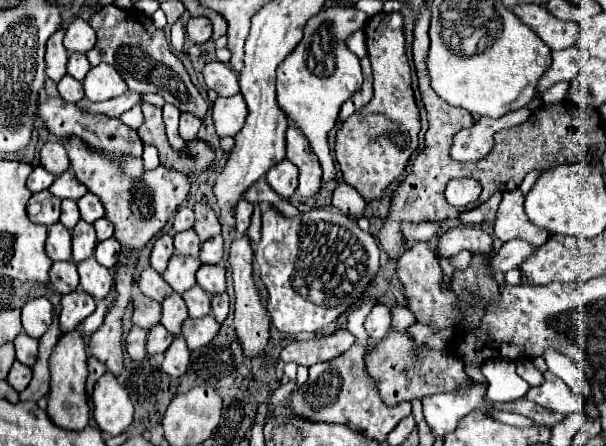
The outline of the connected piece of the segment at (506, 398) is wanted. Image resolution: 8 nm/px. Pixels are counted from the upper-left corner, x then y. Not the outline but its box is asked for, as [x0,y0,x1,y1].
[481,360,529,402]

